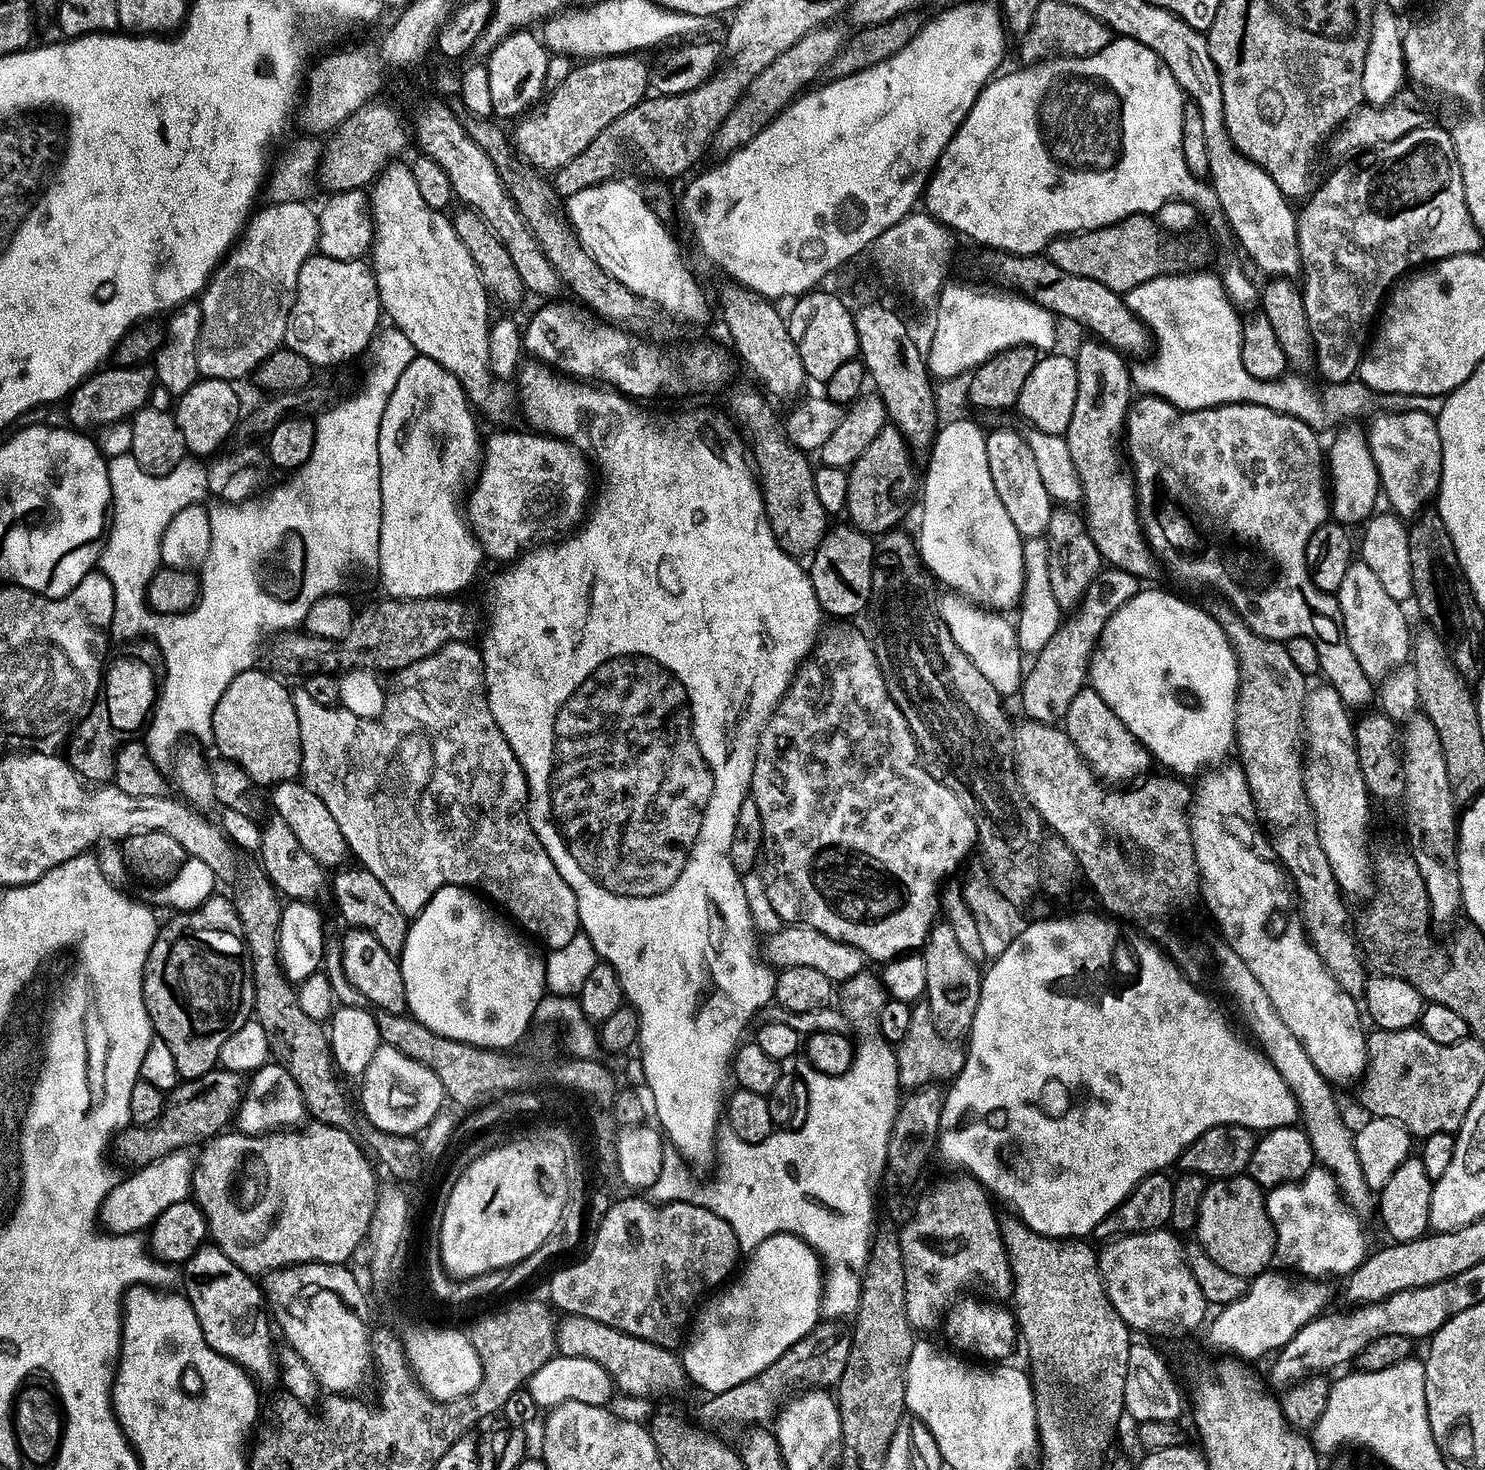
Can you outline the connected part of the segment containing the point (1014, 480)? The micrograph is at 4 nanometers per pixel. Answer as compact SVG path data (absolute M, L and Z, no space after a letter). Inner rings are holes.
M1016 432L991 433L988 436L988 462L992 475L992 490L998 494L1002 506L1006 506L1010 522L1014 522L1021 537L1043 537L1050 526L1054 501L1042 482L1042 474L1038 474L1037 463L1030 454L1025 437Z

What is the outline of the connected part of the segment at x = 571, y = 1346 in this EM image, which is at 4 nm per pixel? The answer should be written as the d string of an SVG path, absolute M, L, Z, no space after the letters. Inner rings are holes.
M568 1314L563 1319L556 1329L559 1355L598 1362L612 1375L615 1387L621 1393L624 1391L628 1396L662 1396L665 1392L680 1392L689 1387L690 1377L684 1370L683 1359L675 1351L659 1348L656 1344L585 1316Z

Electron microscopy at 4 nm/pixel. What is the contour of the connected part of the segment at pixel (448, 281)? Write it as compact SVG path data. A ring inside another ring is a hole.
M404 162L389 164L376 179L370 192L370 215L376 230L370 265L376 273L381 306L387 319L396 323L393 324L395 331L410 338L419 355L445 367L458 380L473 409L481 408L492 420L502 419L512 404L512 396L504 389L507 387L503 383L494 382L492 375L492 324L488 320L488 288L482 282L474 258L470 258L470 250L466 250L466 246L458 238L455 223L445 213L426 206L426 201L418 190L418 182L414 182L411 167L407 163L404 165Z

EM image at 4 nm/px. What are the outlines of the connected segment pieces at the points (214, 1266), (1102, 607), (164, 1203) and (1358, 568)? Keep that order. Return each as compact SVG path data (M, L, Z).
M205 1246L199 1248L195 1254L193 1254L188 1263L183 1265L182 1268L182 1284L184 1280L184 1289L182 1289L183 1295L188 1299L189 1302L192 1303L192 1309L194 1310L194 1314L198 1314L198 1322L202 1326L202 1334L206 1334L206 1342L214 1349L214 1351L222 1354L223 1356L227 1357L228 1360L235 1361L236 1364L240 1365L245 1371L249 1372L249 1375L254 1377L257 1385L261 1389L267 1390L267 1388L272 1388L275 1384L279 1385L281 1383L281 1371L280 1366L277 1363L277 1349L274 1347L272 1349L272 1328L274 1332L274 1324L273 1321L270 1319L270 1312L269 1309L266 1307L266 1293L261 1287L259 1283L253 1277L248 1276L246 1273L243 1272L238 1266L235 1265L234 1262L230 1260L222 1252L220 1248L217 1246Z
M1109 567L1091 584L1084 596L1077 614L1065 621L1050 640L1046 649L1037 653L1034 668L1025 675L1020 699L1024 706L1025 716L1029 721L1051 726L1067 719L1070 706L1082 691L1085 691L1090 678L1092 653L1096 650L1100 636L1114 614L1126 602L1130 602L1142 590L1141 577L1131 576L1121 568Z
M183 1150L133 1171L133 1176L128 1176L125 1180L123 1177L104 1200L103 1227L114 1236L131 1236L143 1233L143 1228L144 1231L151 1229L158 1217L166 1214L166 1210L170 1210L170 1206L178 1206L178 1202L193 1195L193 1169L193 1153Z
M1354 562L1346 573L1338 593L1340 613L1344 623L1344 637L1348 639L1354 658L1362 665L1362 670L1374 682L1383 682L1394 672L1401 671L1404 664L1414 656L1414 632L1408 629L1408 616L1404 613L1405 605L1390 598L1374 570L1363 562Z

